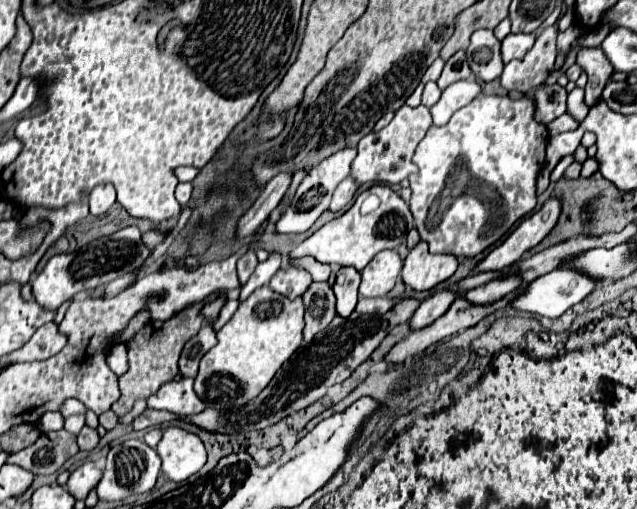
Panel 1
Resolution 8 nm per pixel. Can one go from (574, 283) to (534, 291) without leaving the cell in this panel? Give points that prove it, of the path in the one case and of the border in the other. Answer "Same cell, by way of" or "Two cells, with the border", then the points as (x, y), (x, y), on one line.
Same cell, by way of (556, 282)

